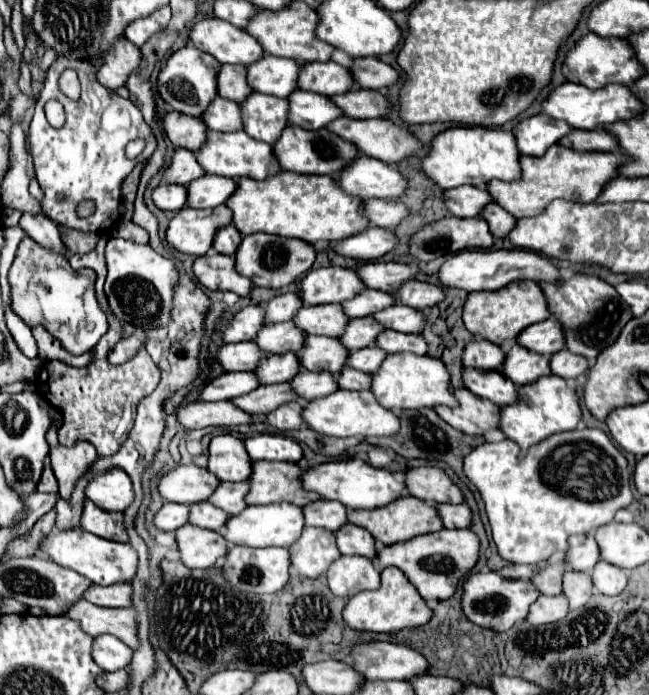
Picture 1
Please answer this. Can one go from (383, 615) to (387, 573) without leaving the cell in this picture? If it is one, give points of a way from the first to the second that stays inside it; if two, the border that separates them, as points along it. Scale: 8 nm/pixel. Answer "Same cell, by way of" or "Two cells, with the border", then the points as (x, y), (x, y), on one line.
Same cell, by way of (393, 587)

